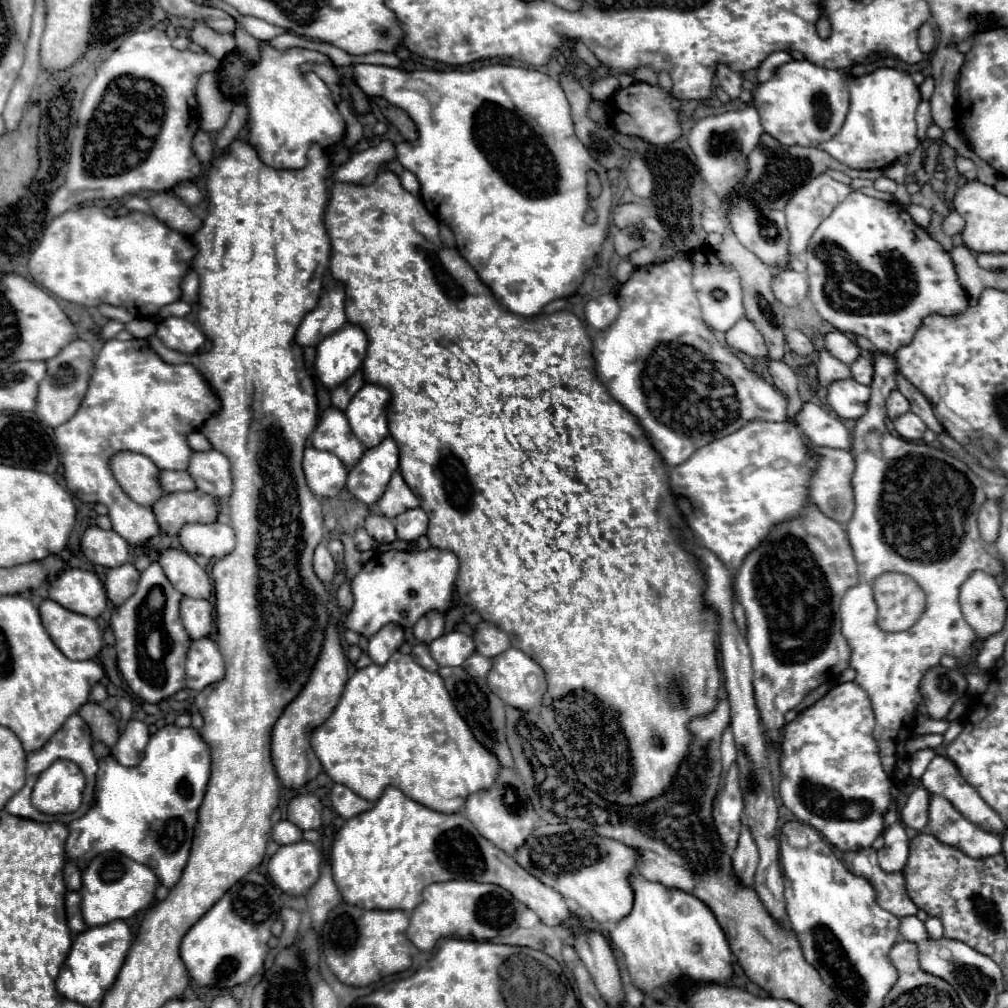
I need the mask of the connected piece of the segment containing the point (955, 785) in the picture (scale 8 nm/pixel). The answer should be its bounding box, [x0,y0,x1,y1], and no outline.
[921,757,1007,835]

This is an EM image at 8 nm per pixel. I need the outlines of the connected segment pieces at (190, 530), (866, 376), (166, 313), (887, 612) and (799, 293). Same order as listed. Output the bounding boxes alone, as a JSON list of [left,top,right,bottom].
[[179,523,235,559],[851,355,873,385],[159,301,191,319],[875,573,925,631],[773,269,807,305]]

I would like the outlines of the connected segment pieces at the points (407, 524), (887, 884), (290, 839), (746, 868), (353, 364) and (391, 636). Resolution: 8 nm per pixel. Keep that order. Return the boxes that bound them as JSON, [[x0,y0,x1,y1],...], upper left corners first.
[[395,507,427,541],[845,847,917,917],[271,821,303,845],[731,827,759,887],[315,323,367,389],[367,623,403,665]]

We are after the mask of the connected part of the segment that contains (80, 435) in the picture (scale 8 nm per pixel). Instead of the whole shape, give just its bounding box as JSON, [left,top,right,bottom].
[55,339,219,547]

